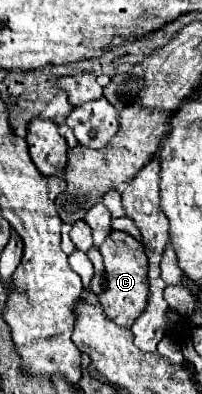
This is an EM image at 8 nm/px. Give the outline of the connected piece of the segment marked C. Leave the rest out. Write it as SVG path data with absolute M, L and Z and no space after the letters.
M111 231L99 247L105 261L105 289L99 293L99 301L107 319L121 327L131 327L135 319L145 311L149 301L149 279L147 279L147 255L143 245L129 233Z

